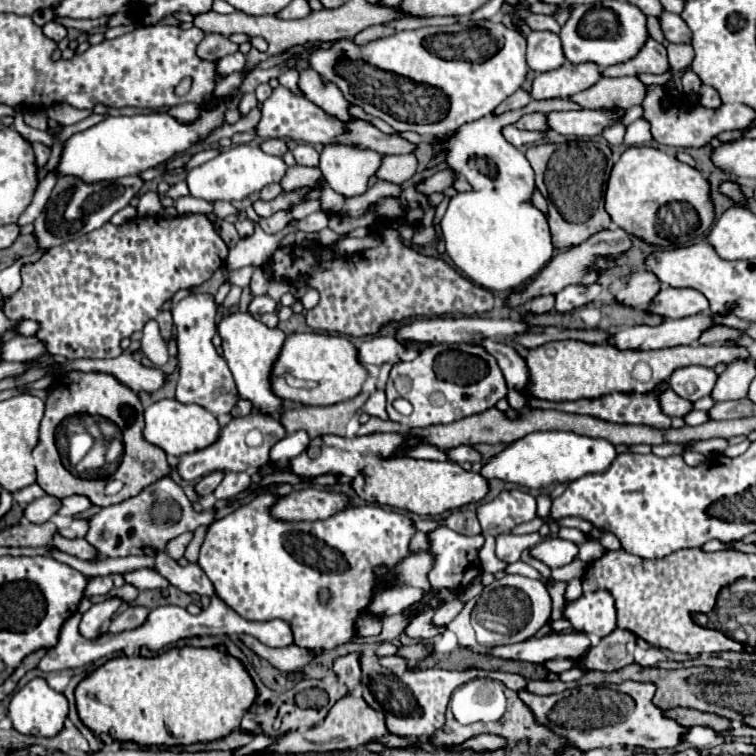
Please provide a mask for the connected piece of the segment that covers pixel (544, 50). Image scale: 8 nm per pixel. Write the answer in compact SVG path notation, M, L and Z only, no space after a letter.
M531 31L527 35L527 65L537 71L553 71L565 63L559 35L553 31Z

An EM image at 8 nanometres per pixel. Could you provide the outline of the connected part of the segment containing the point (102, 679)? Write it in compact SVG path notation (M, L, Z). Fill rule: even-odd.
M175 647L175 649L169 649L161 655L157 655L157 657L113 657L107 663L103 663L99 669L95 669L89 677L85 677L75 689L77 713L79 713L81 721L85 723L85 727L89 727L93 733L97 733L97 735L107 733L115 741L133 741L139 745L155 745L155 747L187 747L187 745L193 745L199 741L221 739L239 727L241 717L253 705L255 697L257 697L255 685L253 685L249 673L243 669L243 665L235 657L231 657L229 653L221 653L217 649L197 649L197 647Z

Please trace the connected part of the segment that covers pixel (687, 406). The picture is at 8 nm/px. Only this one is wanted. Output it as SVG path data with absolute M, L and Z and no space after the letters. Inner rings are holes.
M667 389L661 395L661 407L663 407L663 413L667 413L669 417L675 417L675 415L677 417L685 417L687 413L693 411L693 403L687 401L687 399L681 399L671 389Z

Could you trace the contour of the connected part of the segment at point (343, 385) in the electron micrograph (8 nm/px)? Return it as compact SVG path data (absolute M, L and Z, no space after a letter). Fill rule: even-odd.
M293 333L287 335L281 353L271 369L271 389L277 397L293 399L301 405L335 405L359 395L365 377L367 371L355 359L355 347L349 339L325 333ZM283 373L291 373L297 379L313 381L317 385L311 389L293 389L281 379Z

